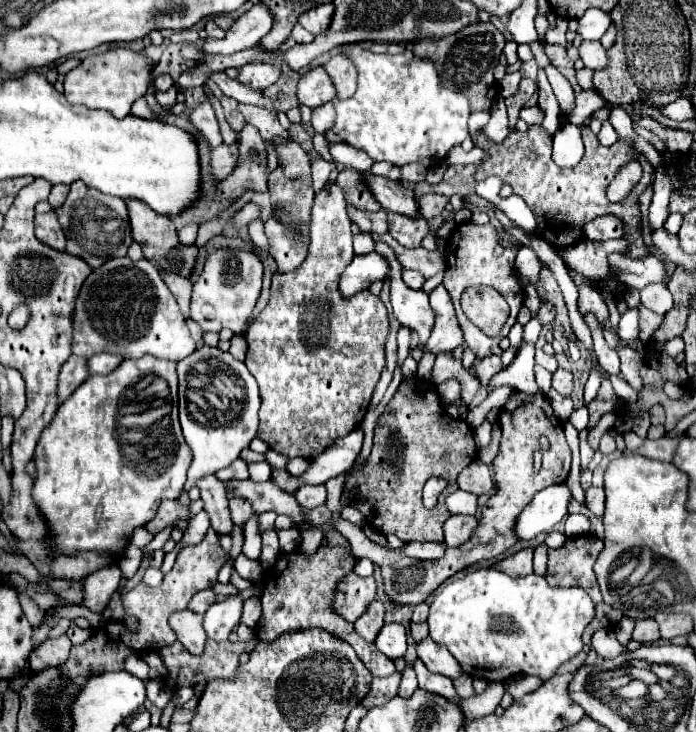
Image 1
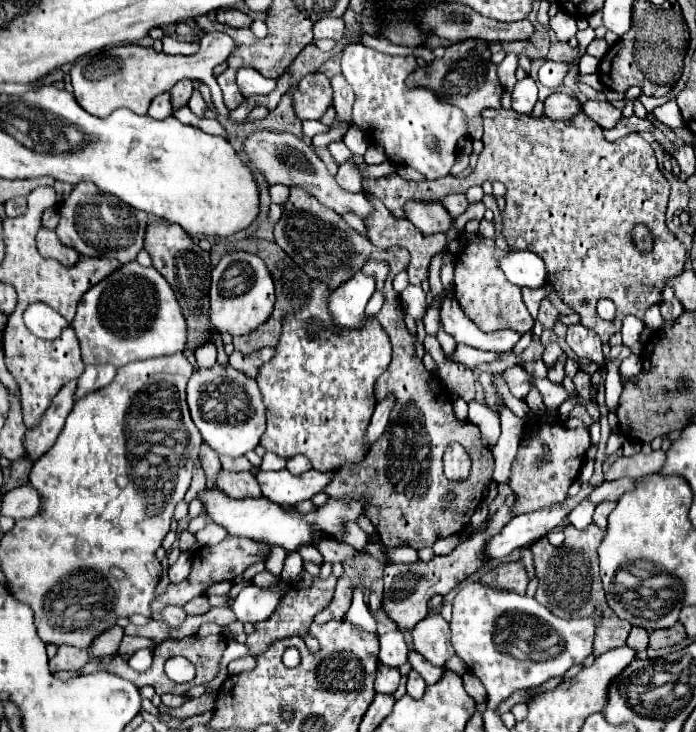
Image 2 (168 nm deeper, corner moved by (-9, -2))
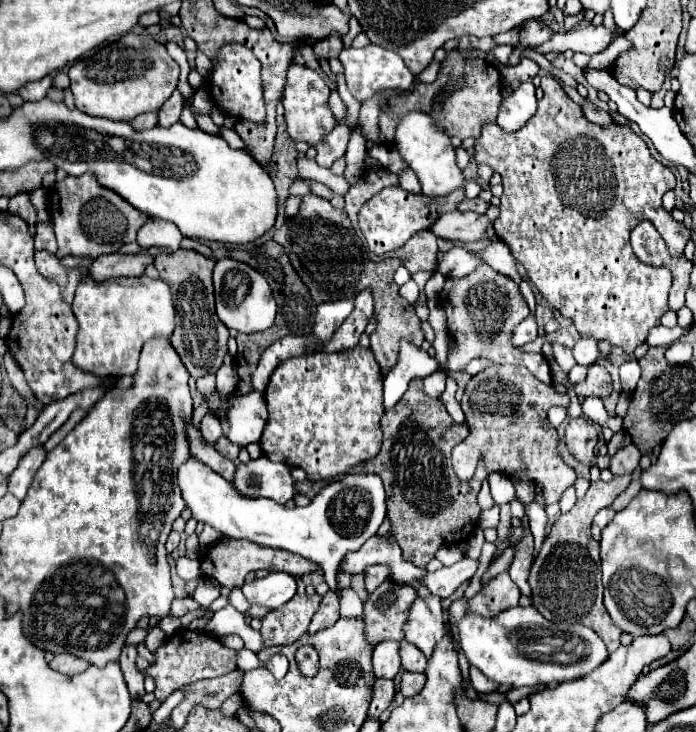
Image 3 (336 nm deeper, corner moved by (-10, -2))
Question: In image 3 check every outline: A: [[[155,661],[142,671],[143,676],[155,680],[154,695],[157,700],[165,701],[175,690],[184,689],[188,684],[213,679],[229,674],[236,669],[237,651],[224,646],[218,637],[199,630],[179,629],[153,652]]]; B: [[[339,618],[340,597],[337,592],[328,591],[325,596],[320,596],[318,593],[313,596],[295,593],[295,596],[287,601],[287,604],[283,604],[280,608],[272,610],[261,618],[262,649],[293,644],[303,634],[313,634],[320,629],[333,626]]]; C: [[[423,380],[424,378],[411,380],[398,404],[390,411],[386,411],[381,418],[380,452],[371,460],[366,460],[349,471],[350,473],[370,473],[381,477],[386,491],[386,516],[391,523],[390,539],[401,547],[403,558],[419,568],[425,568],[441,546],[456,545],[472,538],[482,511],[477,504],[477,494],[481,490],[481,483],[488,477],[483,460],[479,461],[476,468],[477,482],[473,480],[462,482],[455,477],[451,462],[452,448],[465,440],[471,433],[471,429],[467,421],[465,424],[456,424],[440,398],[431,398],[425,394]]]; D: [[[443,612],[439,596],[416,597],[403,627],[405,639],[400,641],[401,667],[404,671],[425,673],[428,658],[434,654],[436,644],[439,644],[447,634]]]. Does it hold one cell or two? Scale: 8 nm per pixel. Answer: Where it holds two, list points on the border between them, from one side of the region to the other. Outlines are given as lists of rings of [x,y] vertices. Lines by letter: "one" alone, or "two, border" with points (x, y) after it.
A: one
B: two, border (323, 596), (308, 624), (308, 632)
C: one
D: two, border (404, 639), (413, 643), (427, 659)

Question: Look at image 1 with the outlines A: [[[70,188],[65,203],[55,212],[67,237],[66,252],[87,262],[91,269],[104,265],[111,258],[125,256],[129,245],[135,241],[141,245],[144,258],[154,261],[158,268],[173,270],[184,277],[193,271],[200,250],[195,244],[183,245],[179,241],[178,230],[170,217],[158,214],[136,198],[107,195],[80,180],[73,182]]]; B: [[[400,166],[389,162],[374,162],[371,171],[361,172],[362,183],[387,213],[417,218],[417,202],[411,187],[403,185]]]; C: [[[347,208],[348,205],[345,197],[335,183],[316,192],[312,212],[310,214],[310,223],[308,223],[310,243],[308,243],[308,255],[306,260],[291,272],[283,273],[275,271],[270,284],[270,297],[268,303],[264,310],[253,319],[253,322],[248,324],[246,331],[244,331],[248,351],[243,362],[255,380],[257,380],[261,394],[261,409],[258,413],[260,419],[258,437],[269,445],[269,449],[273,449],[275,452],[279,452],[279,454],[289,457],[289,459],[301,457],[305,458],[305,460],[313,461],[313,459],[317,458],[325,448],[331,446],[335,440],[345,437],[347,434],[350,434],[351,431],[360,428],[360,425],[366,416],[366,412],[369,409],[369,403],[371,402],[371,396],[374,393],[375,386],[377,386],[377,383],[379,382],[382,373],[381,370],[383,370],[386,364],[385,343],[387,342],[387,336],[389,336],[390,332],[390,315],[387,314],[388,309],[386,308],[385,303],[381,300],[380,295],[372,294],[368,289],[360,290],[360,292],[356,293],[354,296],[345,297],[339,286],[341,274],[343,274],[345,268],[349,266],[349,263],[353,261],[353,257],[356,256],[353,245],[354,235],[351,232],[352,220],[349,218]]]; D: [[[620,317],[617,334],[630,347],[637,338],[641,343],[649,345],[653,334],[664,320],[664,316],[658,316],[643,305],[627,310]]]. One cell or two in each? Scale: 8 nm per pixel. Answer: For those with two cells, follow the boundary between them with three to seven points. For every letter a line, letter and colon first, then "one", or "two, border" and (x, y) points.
A: two, border (124, 199), (128, 220), (133, 240)
B: two, border (370, 172), (385, 176), (399, 181)
C: one
D: two, border (638, 308), (637, 323), (638, 337)

